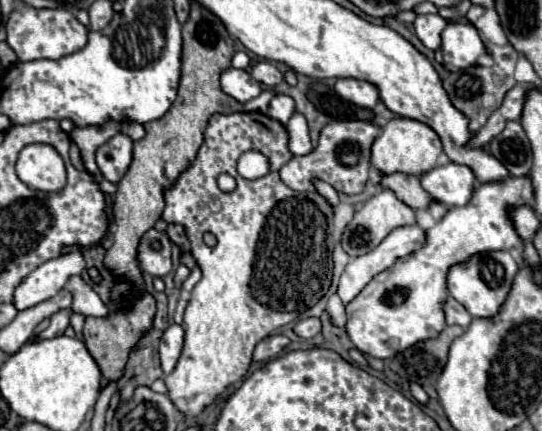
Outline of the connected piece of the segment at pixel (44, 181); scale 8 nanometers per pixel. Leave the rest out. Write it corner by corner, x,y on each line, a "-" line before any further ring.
46,144
25,146
16,160
18,178
32,190
62,192
66,184
66,168
56,150

